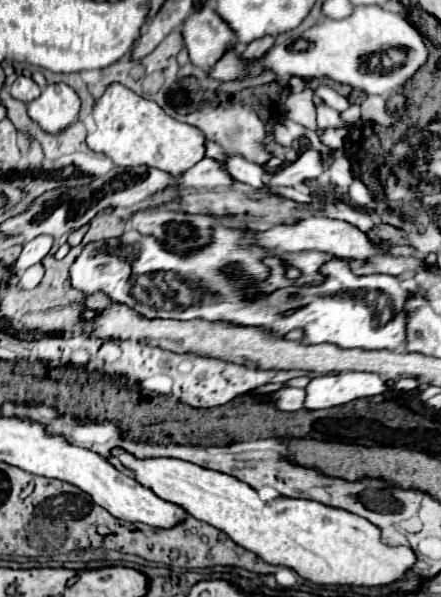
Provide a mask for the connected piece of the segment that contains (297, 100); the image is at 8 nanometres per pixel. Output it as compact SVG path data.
M299 92L291 94L285 102L285 116L305 128L315 128L315 104L313 104L313 92Z

